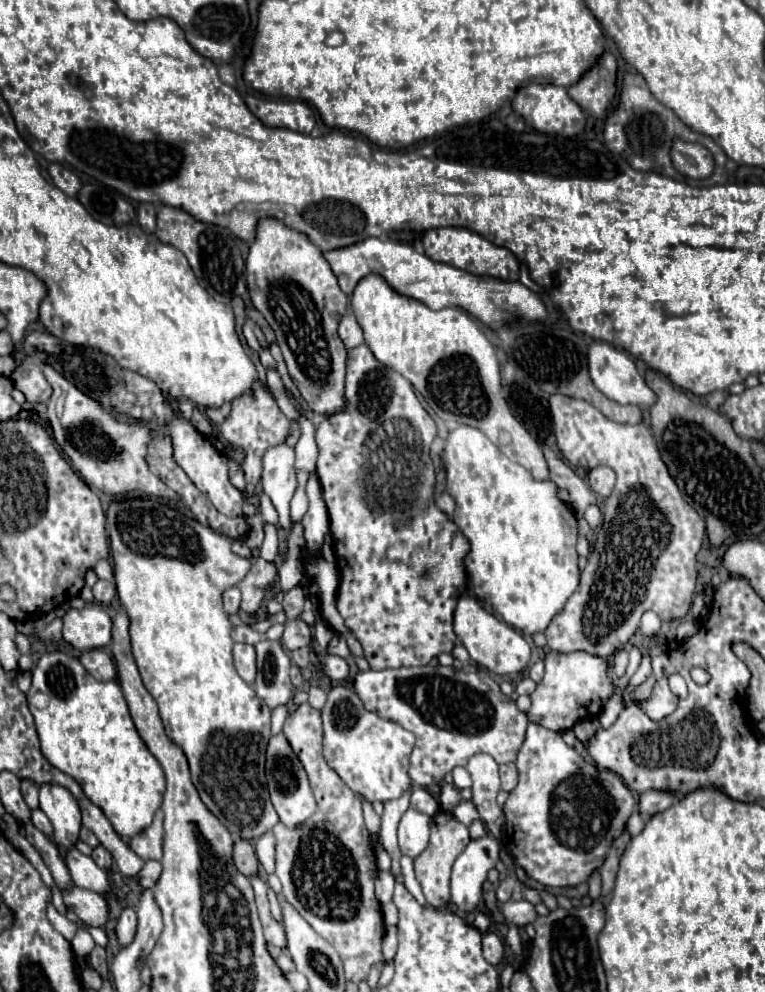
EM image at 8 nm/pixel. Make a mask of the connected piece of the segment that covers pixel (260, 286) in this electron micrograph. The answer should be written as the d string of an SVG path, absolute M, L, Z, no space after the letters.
M261 219L257 225L257 239L251 245L247 257L247 287L255 309L267 319L277 335L283 359L287 363L289 375L299 387L303 399L317 415L337 415L345 411L345 363L347 349L337 335L337 325L347 309L347 295L339 289L337 279L323 259L319 247L315 247L305 235L285 227L277 219Z

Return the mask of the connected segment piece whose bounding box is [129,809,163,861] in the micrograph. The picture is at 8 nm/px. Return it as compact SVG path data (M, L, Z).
M159 809L155 813L153 823L145 831L141 831L139 835L131 837L129 847L143 861L149 861L149 859L161 859L161 843L163 843L163 811Z

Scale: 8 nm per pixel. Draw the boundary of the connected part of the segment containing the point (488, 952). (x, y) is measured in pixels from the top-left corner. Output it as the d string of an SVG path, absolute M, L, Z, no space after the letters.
M485 933L485 935L483 935L483 957L485 957L493 967L499 967L499 965L503 963L503 955L505 955L503 941L501 941L495 933Z

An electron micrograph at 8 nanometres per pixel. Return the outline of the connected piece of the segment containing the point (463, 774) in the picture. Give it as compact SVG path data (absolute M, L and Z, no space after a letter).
M455 767L455 769L453 769L453 783L455 783L455 787L459 787L459 789L471 787L471 777L469 777L469 773L467 773L465 767Z

